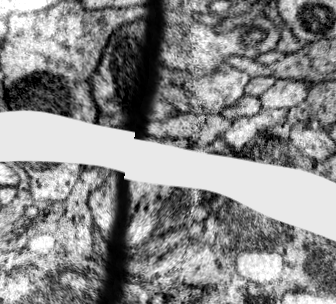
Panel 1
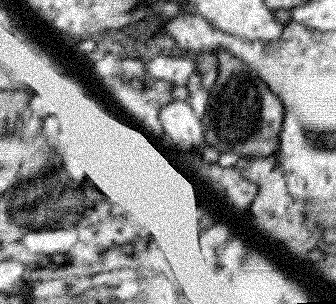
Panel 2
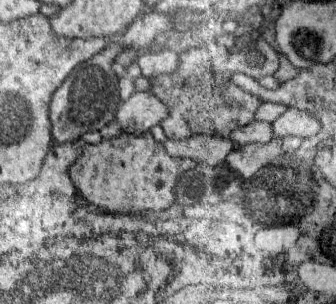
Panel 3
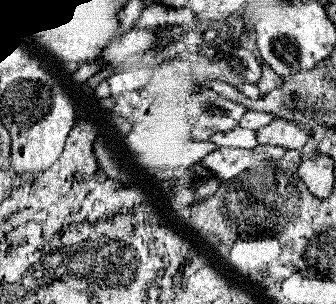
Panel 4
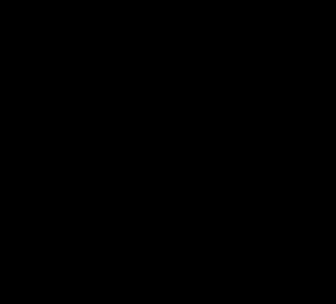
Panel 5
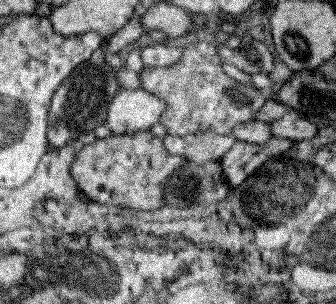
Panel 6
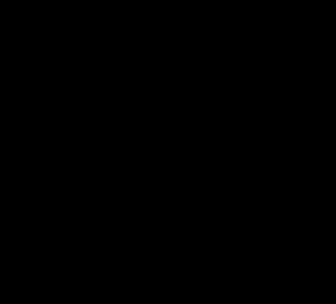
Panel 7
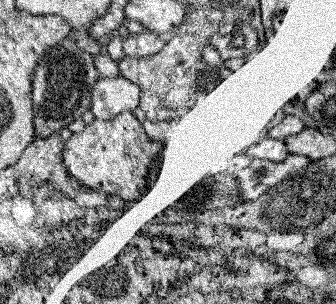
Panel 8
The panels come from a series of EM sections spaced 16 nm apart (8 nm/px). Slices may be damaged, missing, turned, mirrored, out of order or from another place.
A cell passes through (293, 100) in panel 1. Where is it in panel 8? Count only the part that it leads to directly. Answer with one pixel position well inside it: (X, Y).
(311, 142)

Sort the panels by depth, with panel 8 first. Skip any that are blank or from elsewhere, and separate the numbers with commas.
8, 6, 4, 3, 2, 1

